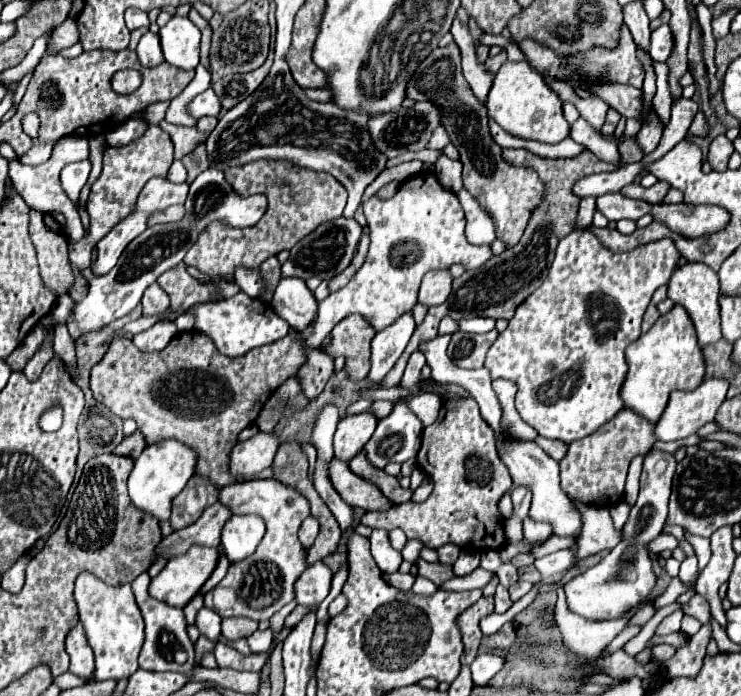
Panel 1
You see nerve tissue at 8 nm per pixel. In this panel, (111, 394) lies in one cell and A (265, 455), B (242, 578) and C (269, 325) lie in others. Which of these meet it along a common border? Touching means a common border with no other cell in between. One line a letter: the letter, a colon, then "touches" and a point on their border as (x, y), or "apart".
A: touches (229, 461)
B: touches (229, 484)
C: touches (243, 352)

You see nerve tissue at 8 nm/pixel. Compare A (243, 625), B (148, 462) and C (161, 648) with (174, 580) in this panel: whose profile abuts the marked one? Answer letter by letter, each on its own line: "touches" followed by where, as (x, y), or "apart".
A: apart
B: apart
C: touches (158, 599)

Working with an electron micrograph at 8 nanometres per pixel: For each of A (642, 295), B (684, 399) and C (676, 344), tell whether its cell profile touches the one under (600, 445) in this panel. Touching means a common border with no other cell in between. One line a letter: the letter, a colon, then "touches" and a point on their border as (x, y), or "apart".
A: touches (597, 428)
B: touches (654, 431)
C: touches (639, 414)

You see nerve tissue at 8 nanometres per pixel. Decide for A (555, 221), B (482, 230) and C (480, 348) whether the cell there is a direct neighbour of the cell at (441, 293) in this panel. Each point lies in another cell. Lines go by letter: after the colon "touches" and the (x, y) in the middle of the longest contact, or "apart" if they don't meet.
A: touches (447, 296)
B: apart
C: apart

